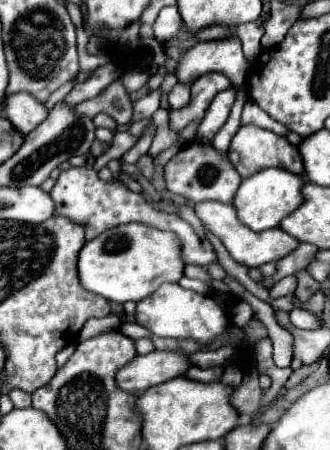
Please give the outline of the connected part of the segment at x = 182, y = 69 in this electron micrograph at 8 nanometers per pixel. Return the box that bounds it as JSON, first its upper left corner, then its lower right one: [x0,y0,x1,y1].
[176,27,248,87]

